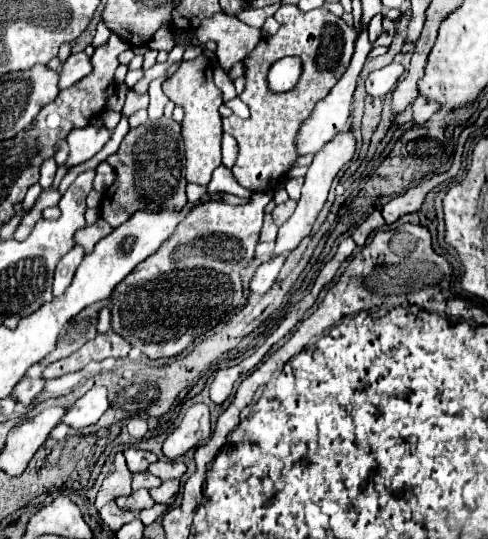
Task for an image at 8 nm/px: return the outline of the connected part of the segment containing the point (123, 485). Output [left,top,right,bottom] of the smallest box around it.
[96,452,132,510]

